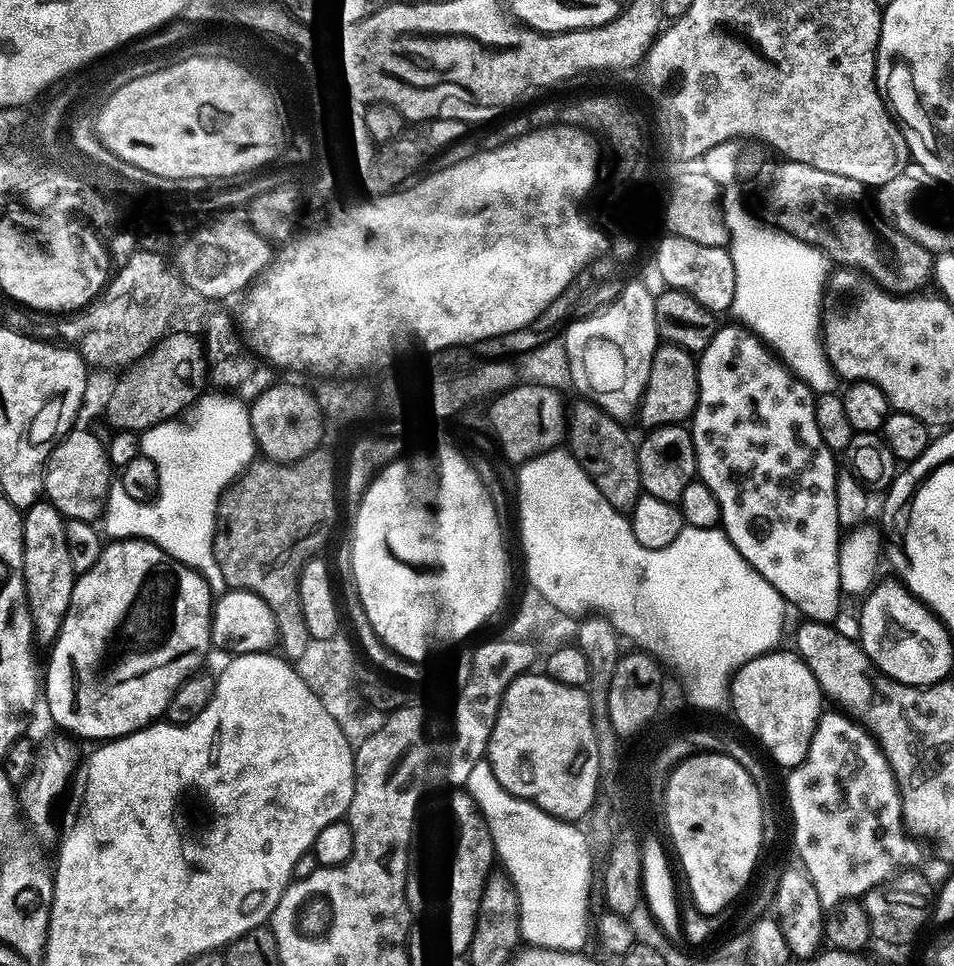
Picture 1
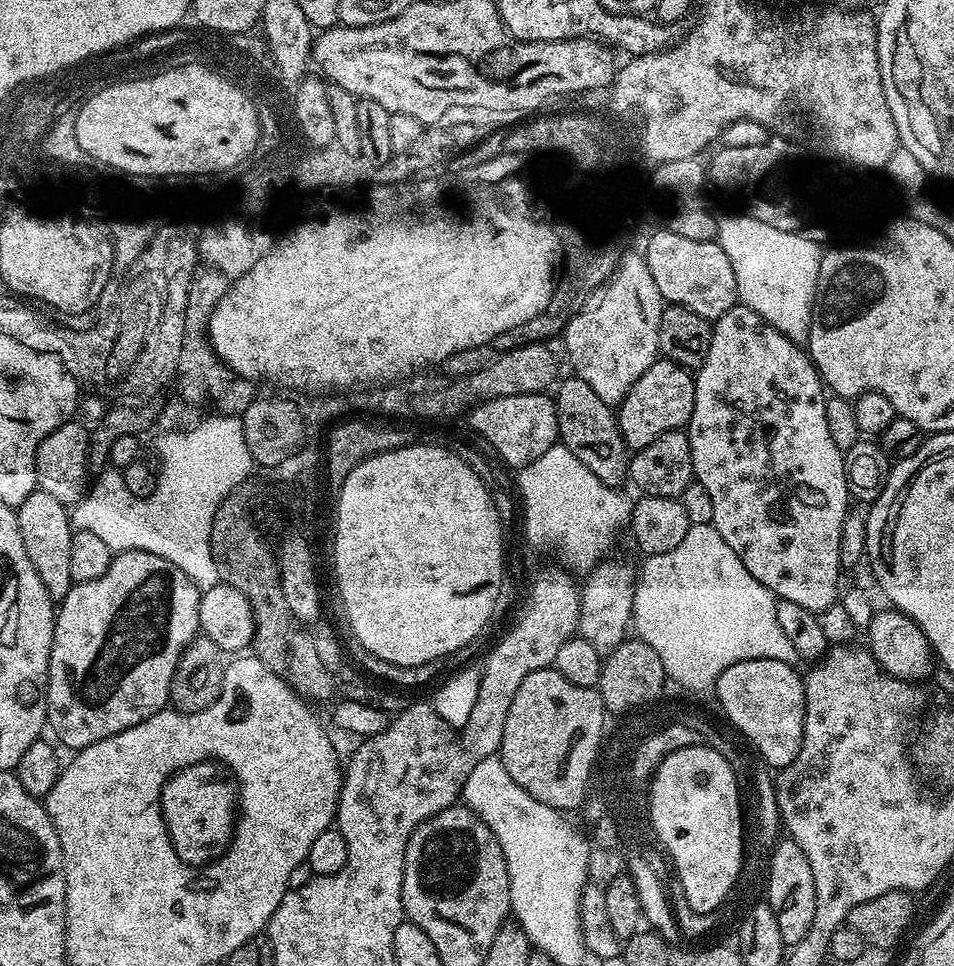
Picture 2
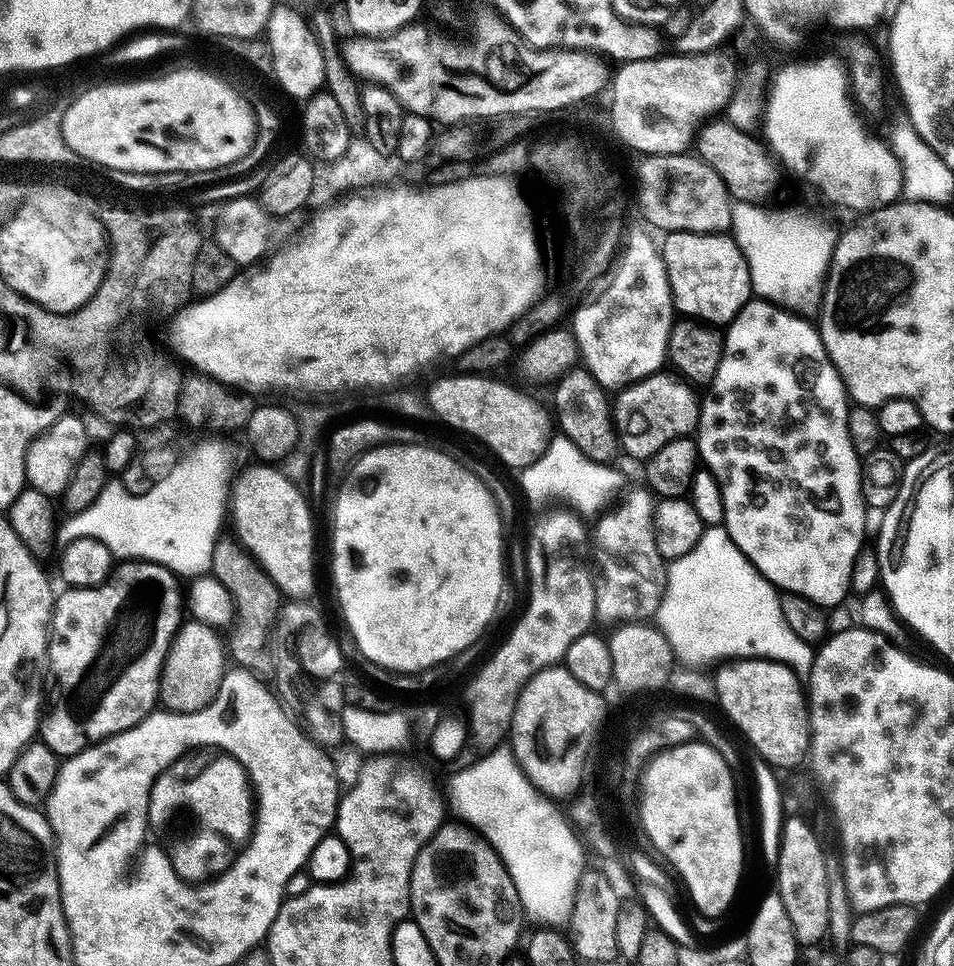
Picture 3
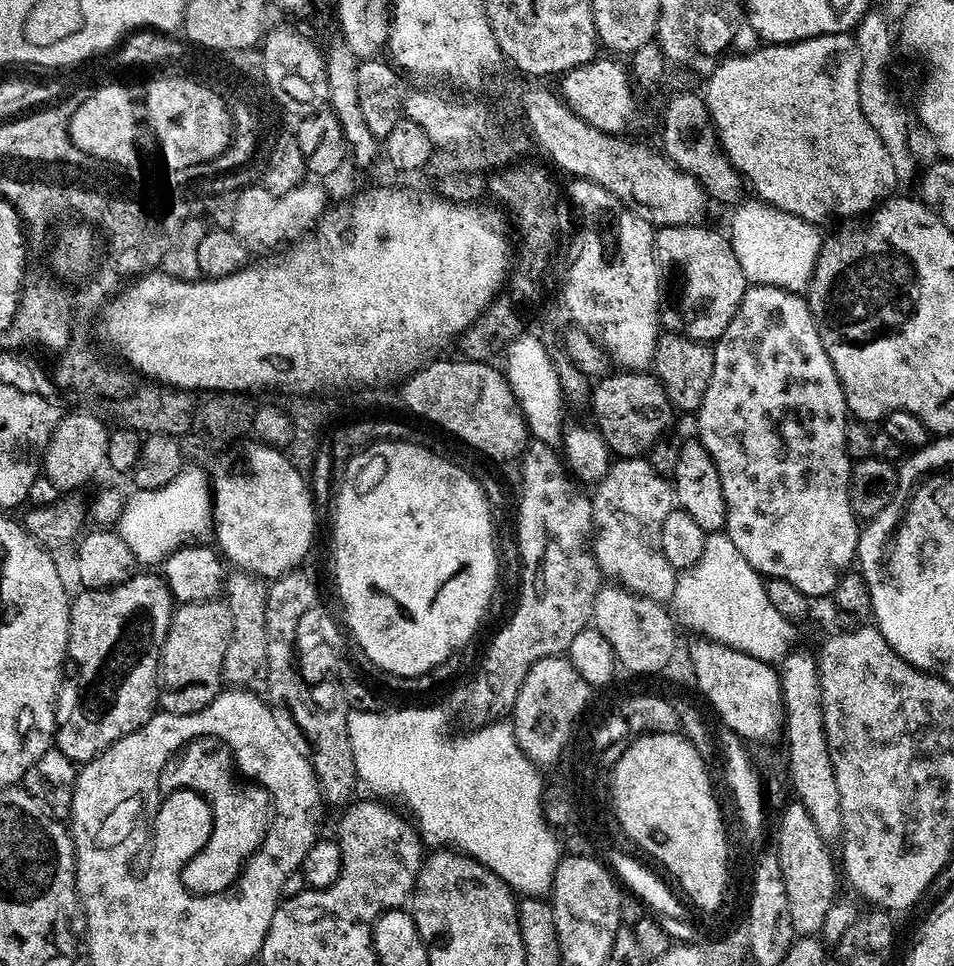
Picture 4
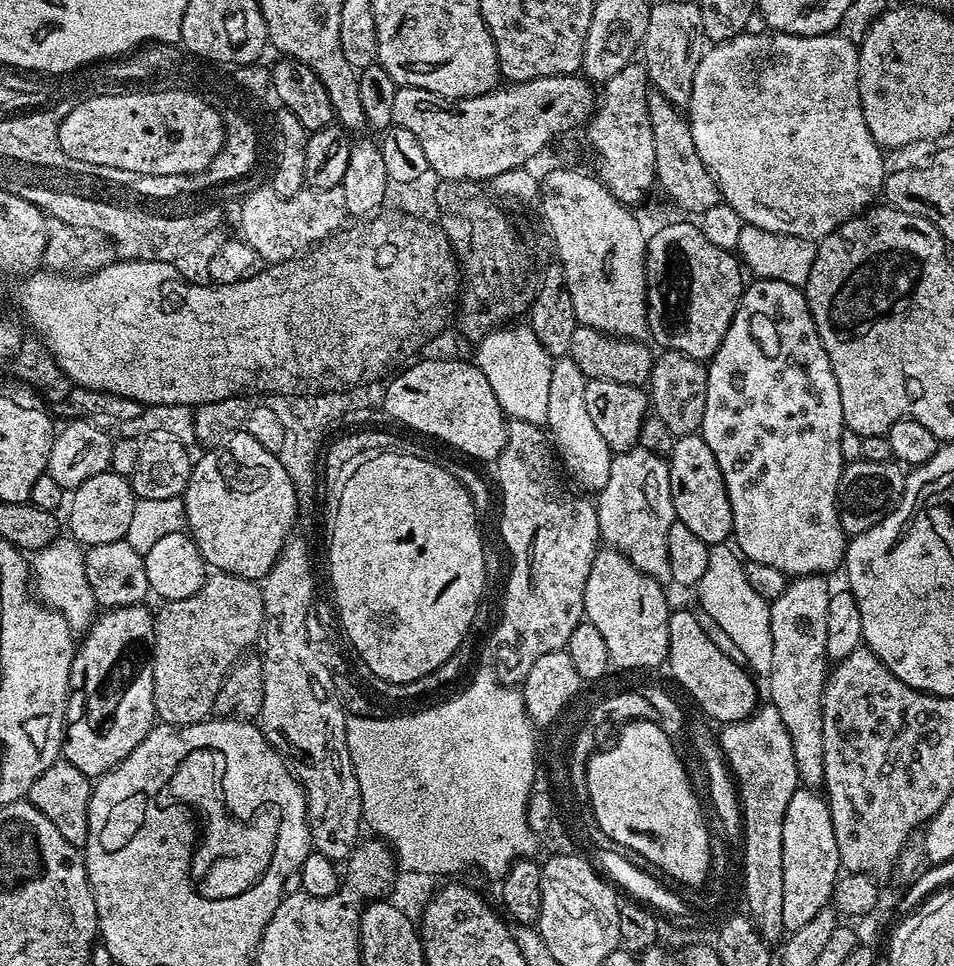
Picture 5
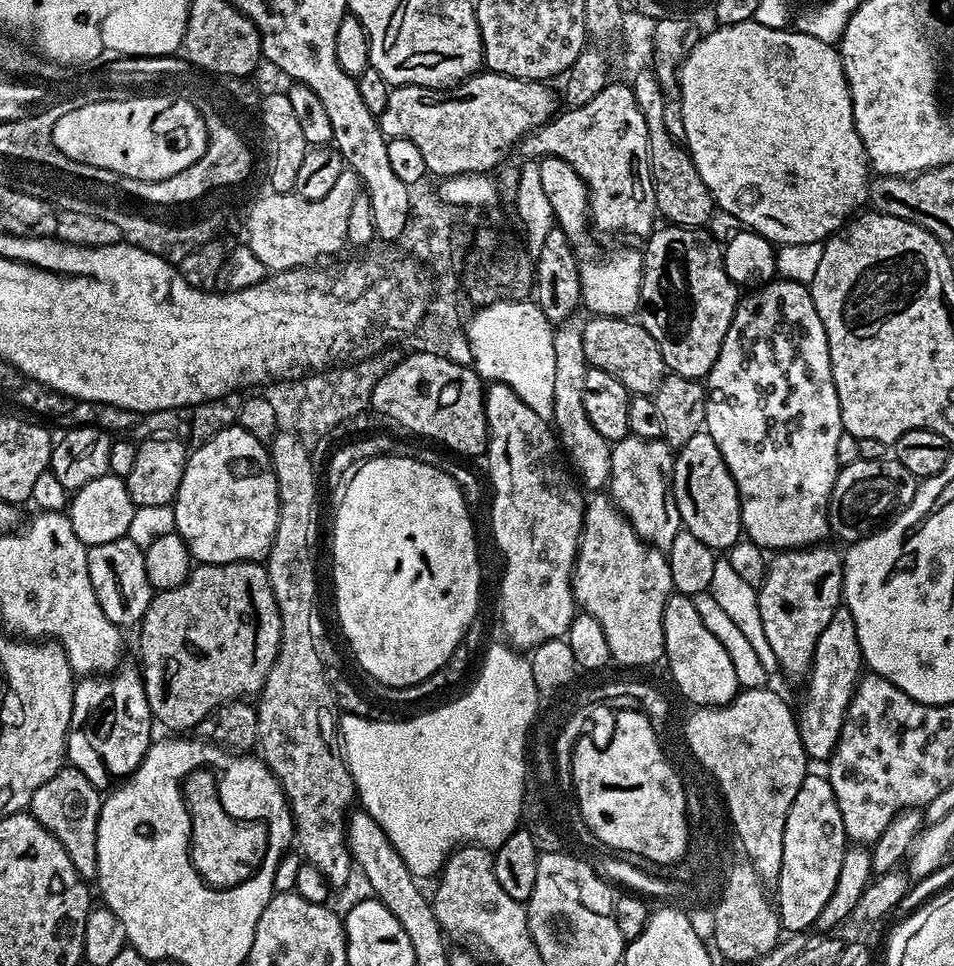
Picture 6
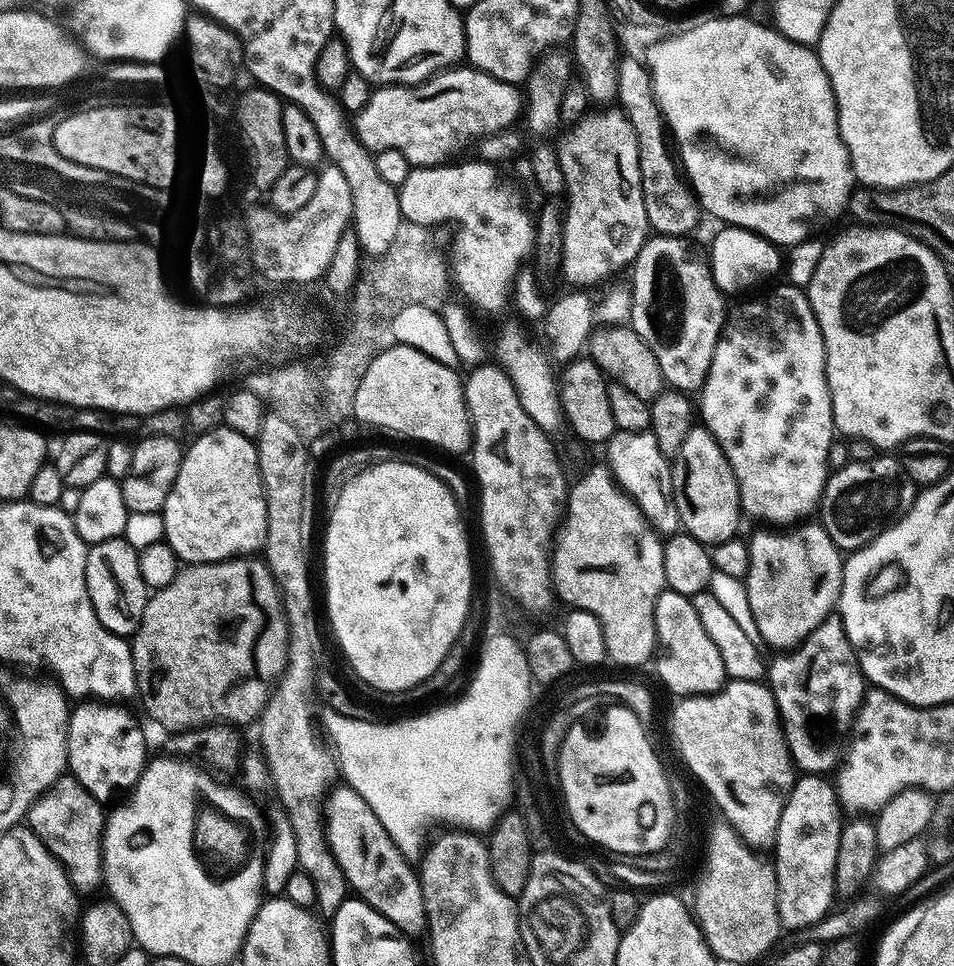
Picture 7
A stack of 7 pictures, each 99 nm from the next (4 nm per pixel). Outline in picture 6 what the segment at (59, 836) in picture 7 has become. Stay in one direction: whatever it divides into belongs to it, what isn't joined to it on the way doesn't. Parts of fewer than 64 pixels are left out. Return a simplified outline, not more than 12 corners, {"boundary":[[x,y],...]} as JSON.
{"boundary":[[62,766],[27,811],[86,882],[98,870],[102,792]]}

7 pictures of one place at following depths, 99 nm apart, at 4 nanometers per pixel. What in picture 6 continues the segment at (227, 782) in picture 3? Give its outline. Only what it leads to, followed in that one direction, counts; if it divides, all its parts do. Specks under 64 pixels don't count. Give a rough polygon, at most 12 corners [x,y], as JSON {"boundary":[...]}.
{"boundary":[[223,767],[185,776],[191,857],[209,888],[268,858],[263,818],[241,817]]}

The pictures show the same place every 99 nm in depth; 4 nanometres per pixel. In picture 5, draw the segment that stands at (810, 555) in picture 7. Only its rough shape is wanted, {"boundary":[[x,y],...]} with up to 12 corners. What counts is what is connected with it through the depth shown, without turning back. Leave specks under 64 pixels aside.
{"boundary":[[823,575],[770,604],[767,699],[782,714],[800,783],[824,783],[830,661]]}

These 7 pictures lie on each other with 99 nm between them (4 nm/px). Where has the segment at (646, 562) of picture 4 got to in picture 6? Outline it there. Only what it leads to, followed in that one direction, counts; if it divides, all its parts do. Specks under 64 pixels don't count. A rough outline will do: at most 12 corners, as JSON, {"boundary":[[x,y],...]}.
{"boundary":[[611,445],[610,499],[653,548],[682,531],[673,449]]}

